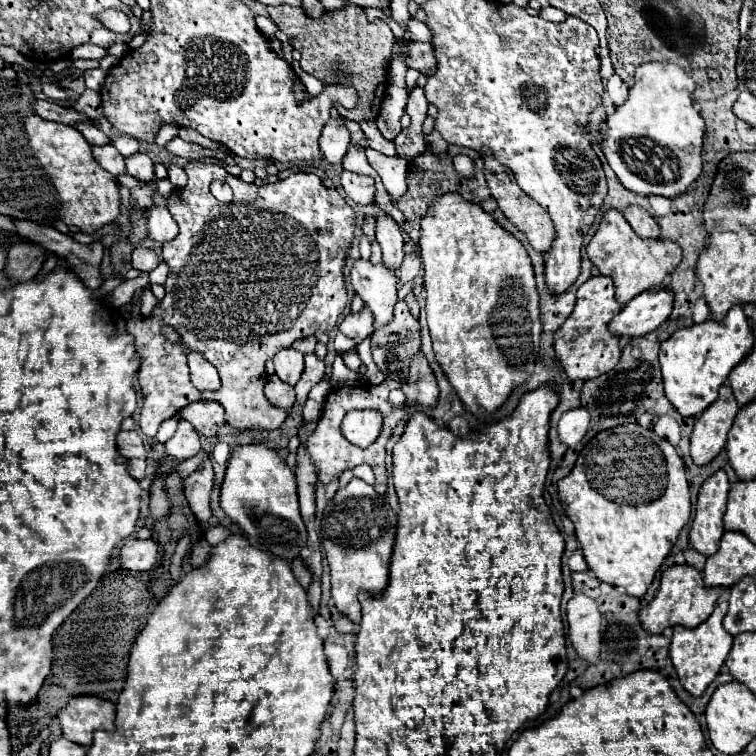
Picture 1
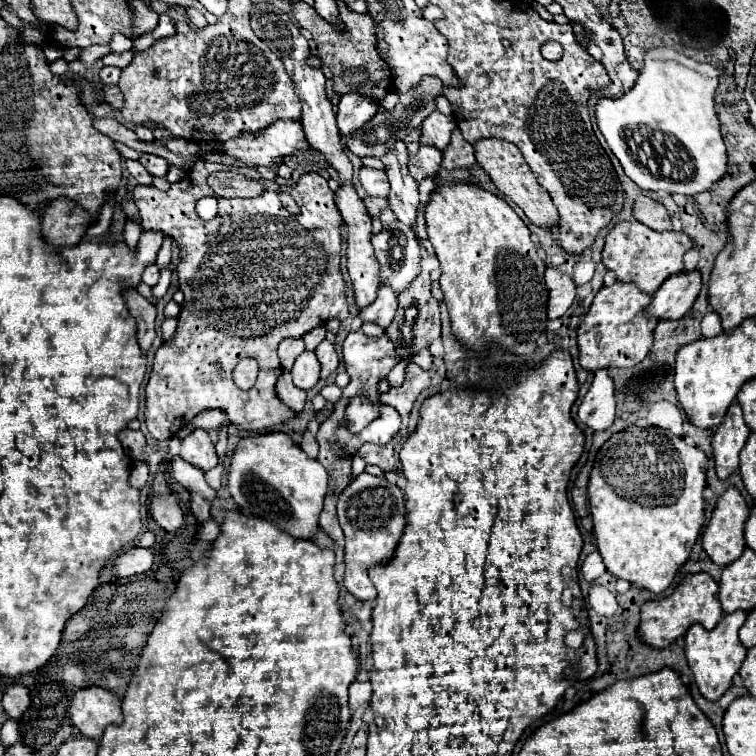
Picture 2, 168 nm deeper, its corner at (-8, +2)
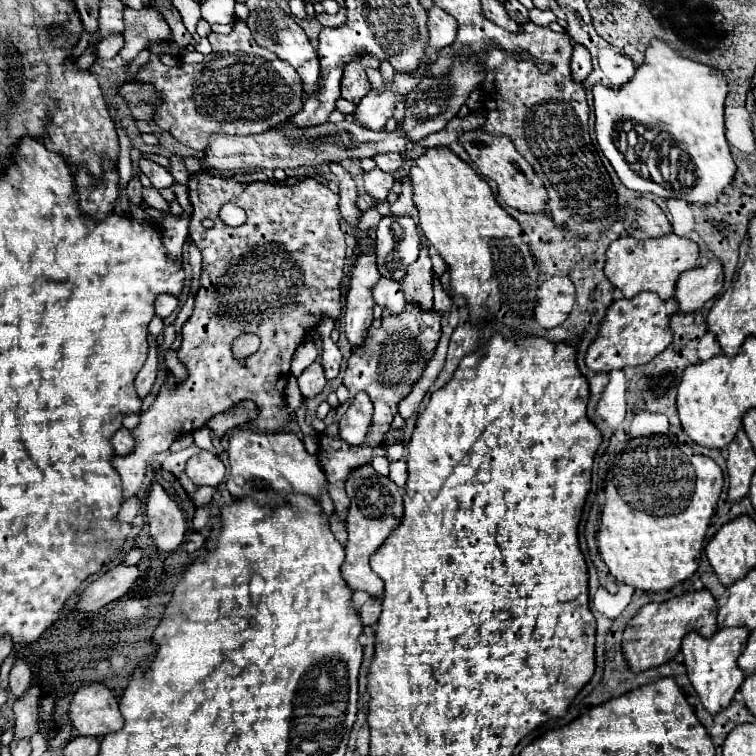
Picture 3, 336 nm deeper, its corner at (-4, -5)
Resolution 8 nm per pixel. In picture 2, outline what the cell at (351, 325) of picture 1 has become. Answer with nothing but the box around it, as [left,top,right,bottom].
[360,284,398,330]

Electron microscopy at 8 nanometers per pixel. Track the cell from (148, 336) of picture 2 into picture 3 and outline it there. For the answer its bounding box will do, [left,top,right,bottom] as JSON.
[136,333,158,397]

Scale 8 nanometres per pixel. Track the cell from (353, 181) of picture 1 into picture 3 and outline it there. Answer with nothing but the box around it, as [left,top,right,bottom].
[364,167,394,201]

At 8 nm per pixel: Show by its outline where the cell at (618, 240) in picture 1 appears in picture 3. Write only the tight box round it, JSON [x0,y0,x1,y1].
[604,233,698,299]

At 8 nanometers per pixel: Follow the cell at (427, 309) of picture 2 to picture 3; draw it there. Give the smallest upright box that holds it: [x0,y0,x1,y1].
[402,247,432,311]

